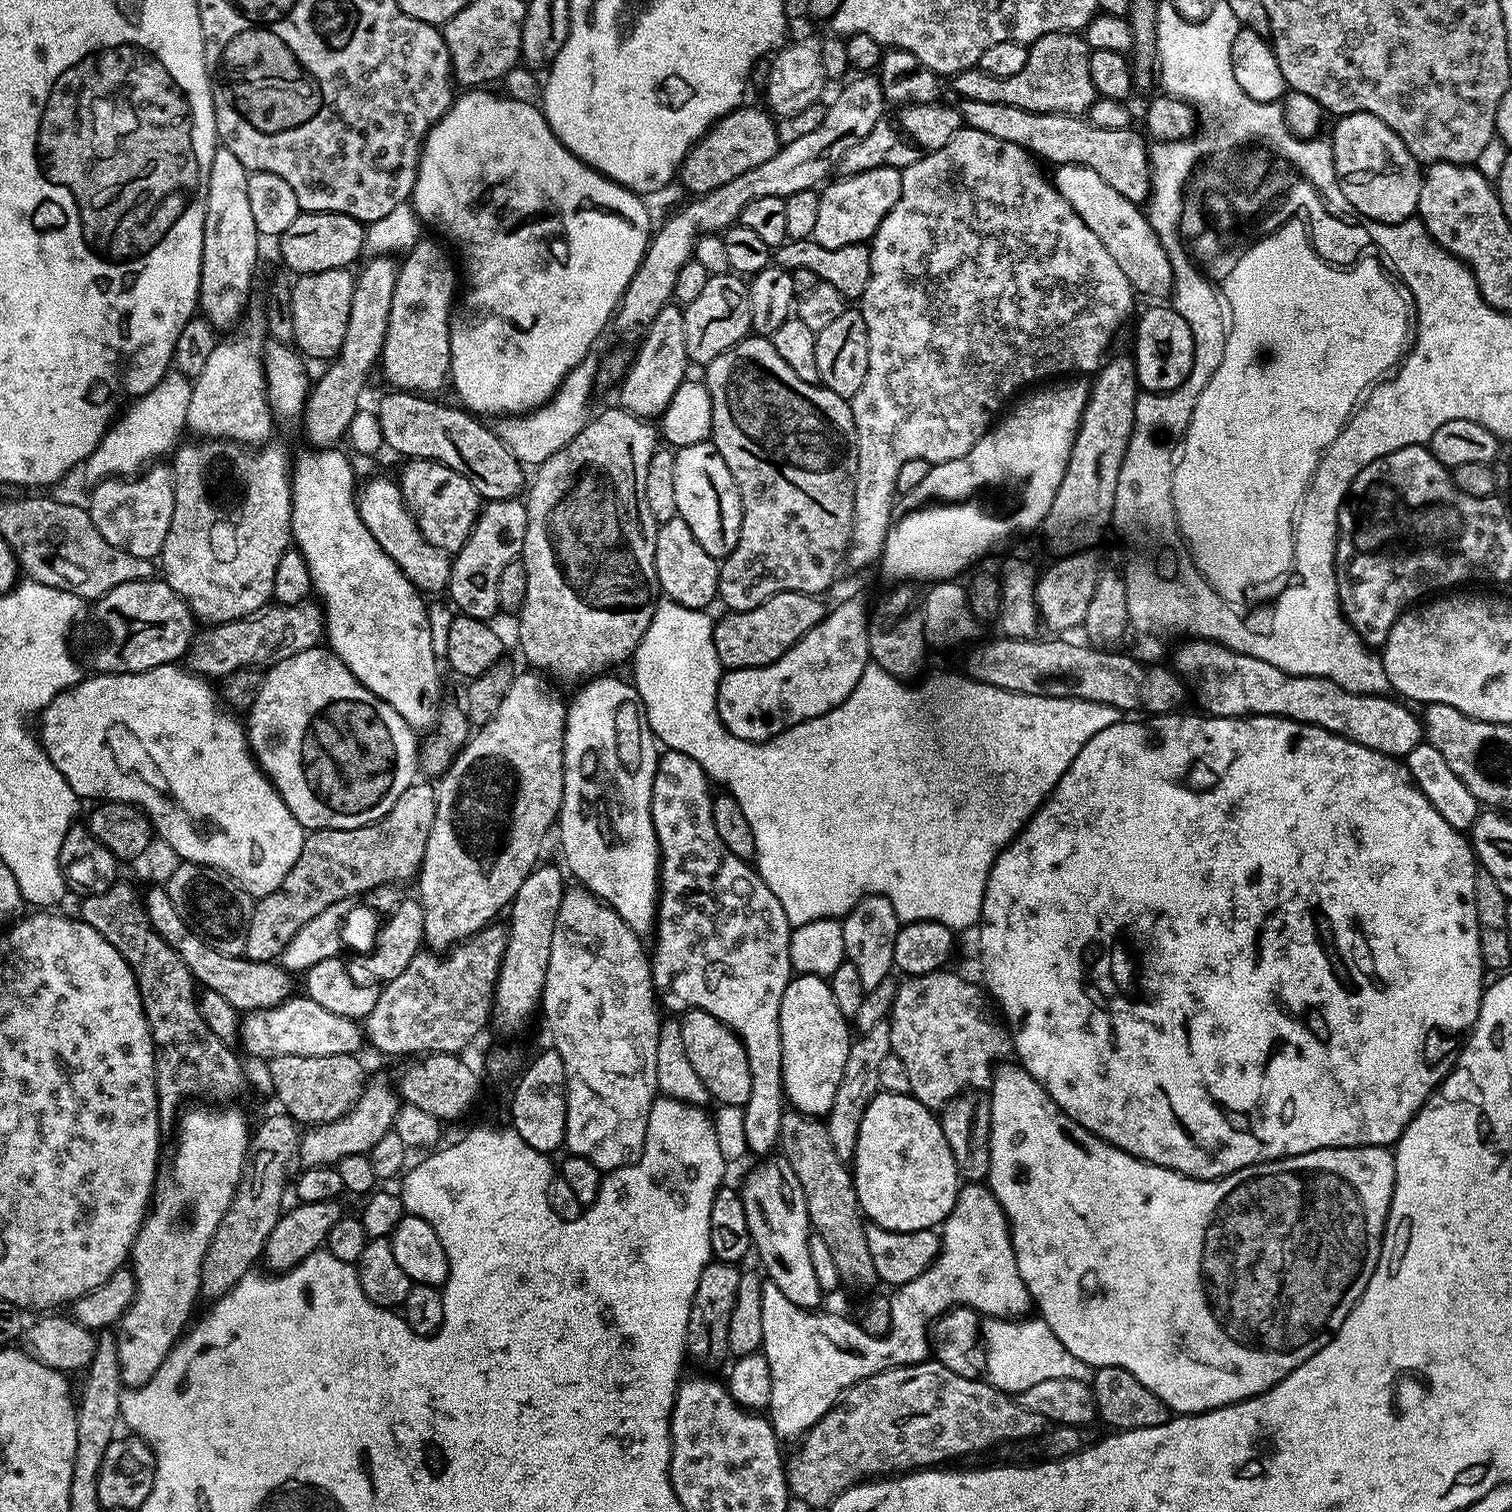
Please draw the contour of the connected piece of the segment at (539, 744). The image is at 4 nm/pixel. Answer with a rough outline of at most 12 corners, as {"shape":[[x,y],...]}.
{"shape":[[517,671],[439,777],[424,942],[489,927],[564,797],[565,701]]}

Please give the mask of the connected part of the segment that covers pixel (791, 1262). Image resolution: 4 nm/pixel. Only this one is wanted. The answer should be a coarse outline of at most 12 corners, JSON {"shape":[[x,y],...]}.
{"shape":[[783,1158],[739,1189],[763,1275],[816,1310],[806,1198]]}

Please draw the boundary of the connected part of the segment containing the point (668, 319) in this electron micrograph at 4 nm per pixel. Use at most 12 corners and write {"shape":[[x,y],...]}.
{"shape":[[658,310],[619,381],[618,404],[659,418],[689,375],[686,318]]}

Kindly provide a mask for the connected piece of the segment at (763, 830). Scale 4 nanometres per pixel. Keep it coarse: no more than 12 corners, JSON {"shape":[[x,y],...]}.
{"shape":[[661,599],[653,737],[725,784],[792,926],[980,923],[998,854],[1119,724],[869,662],[769,740]]}

